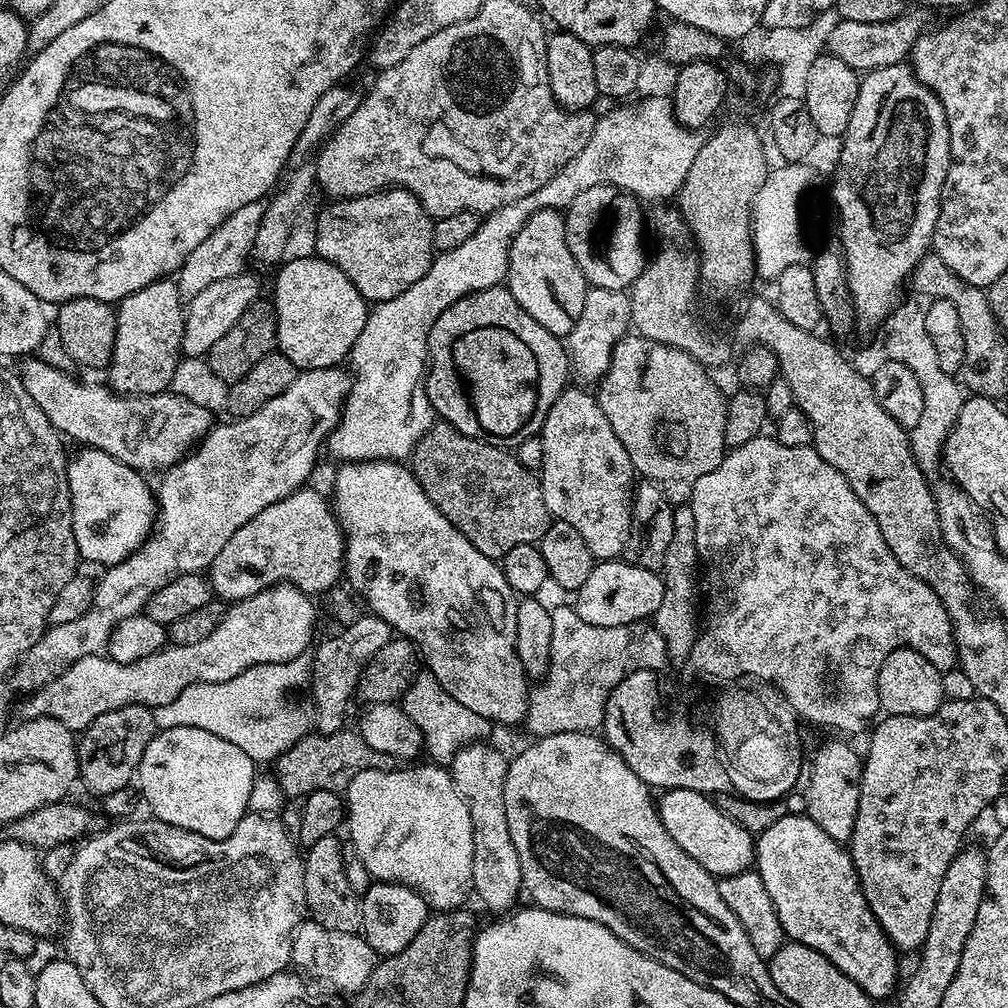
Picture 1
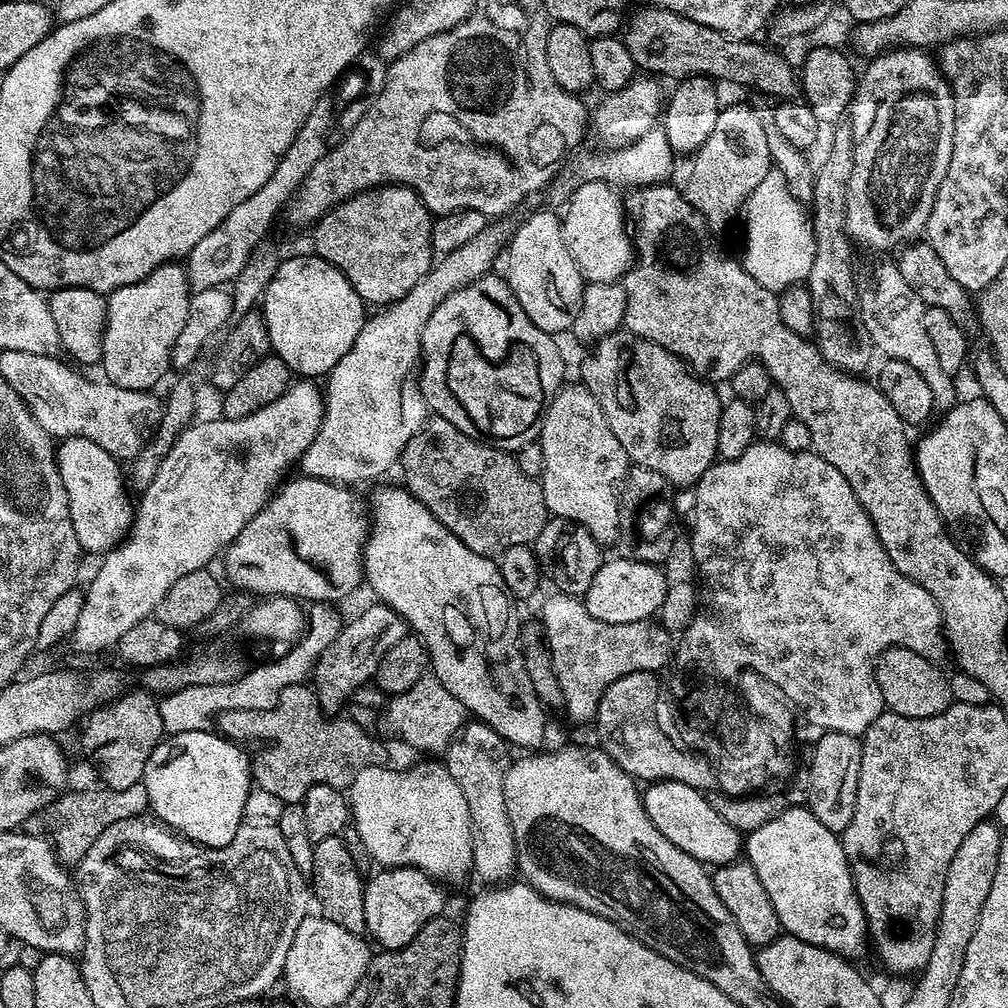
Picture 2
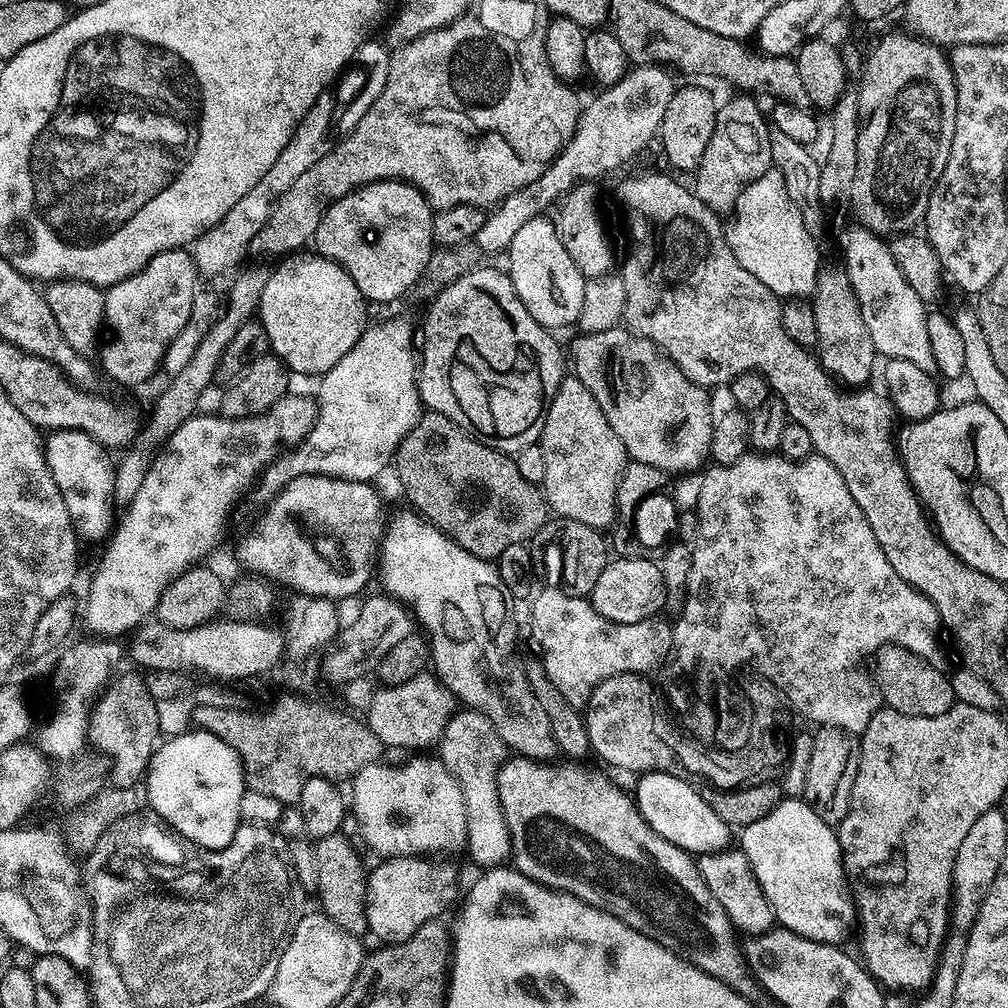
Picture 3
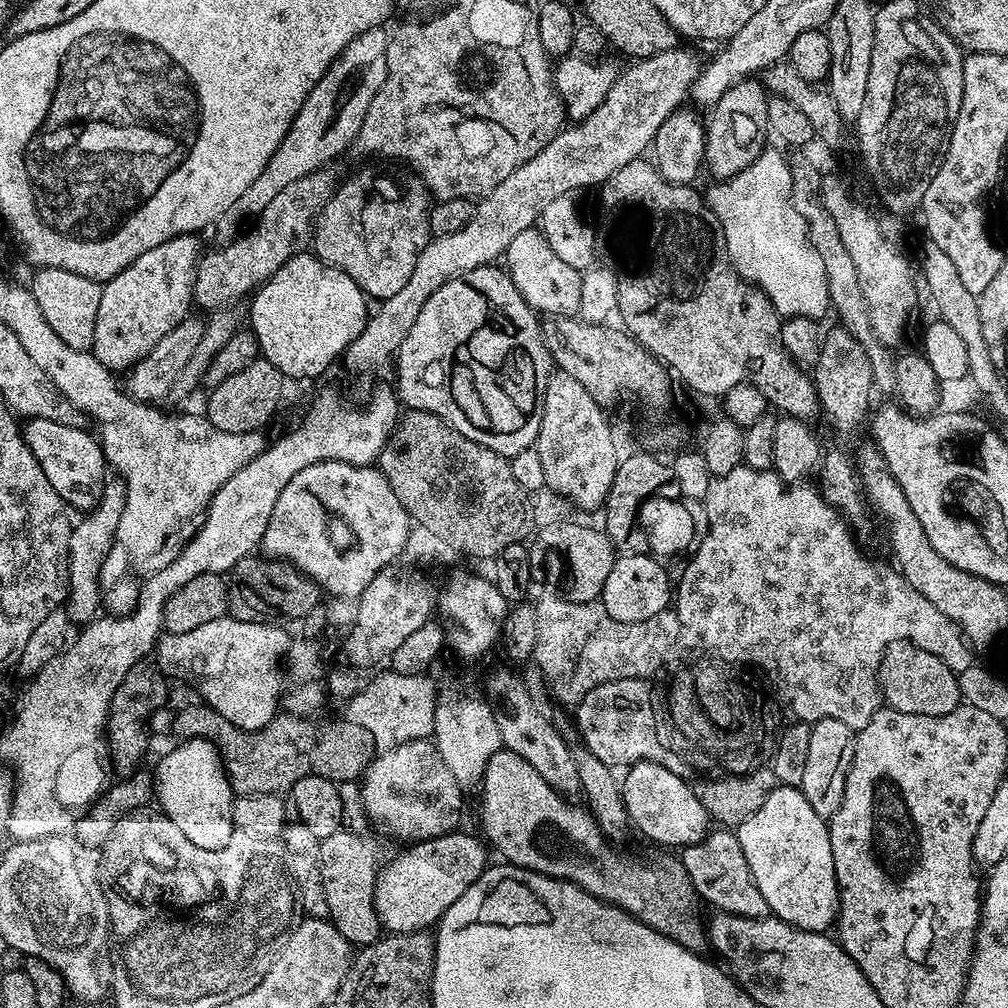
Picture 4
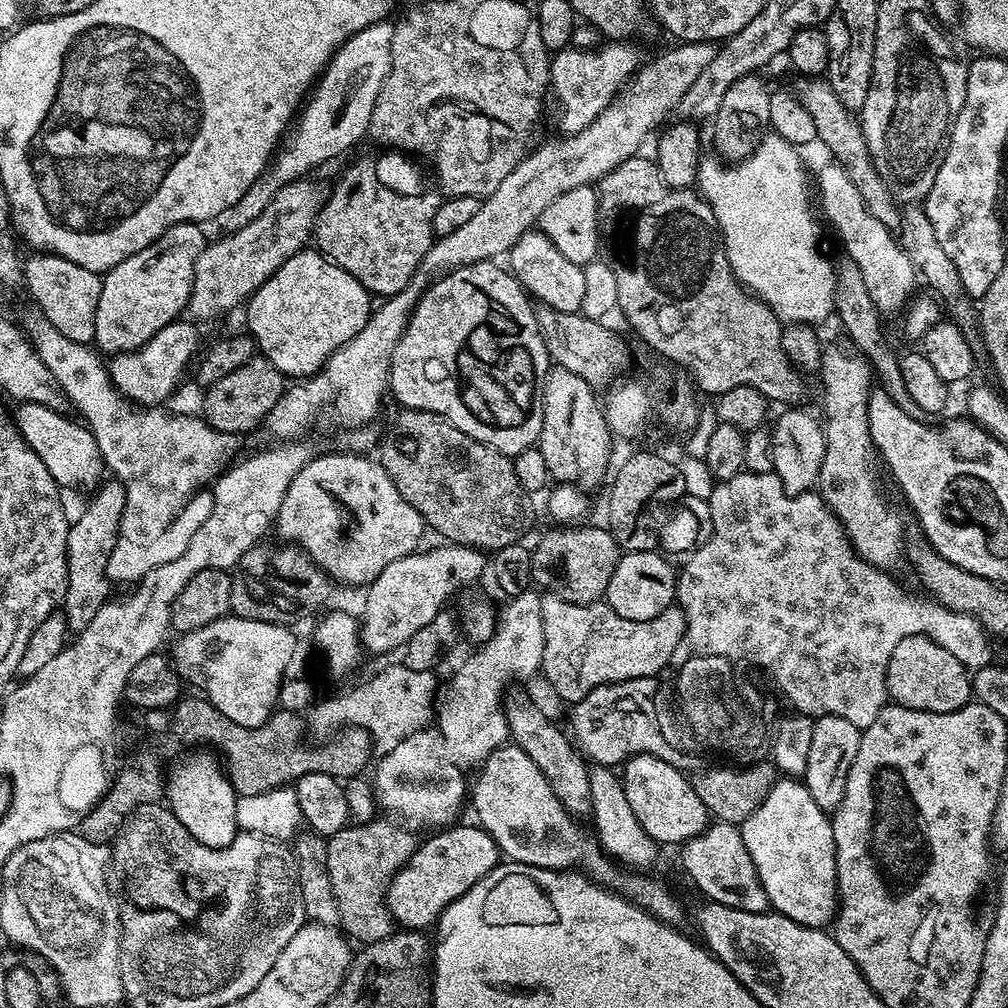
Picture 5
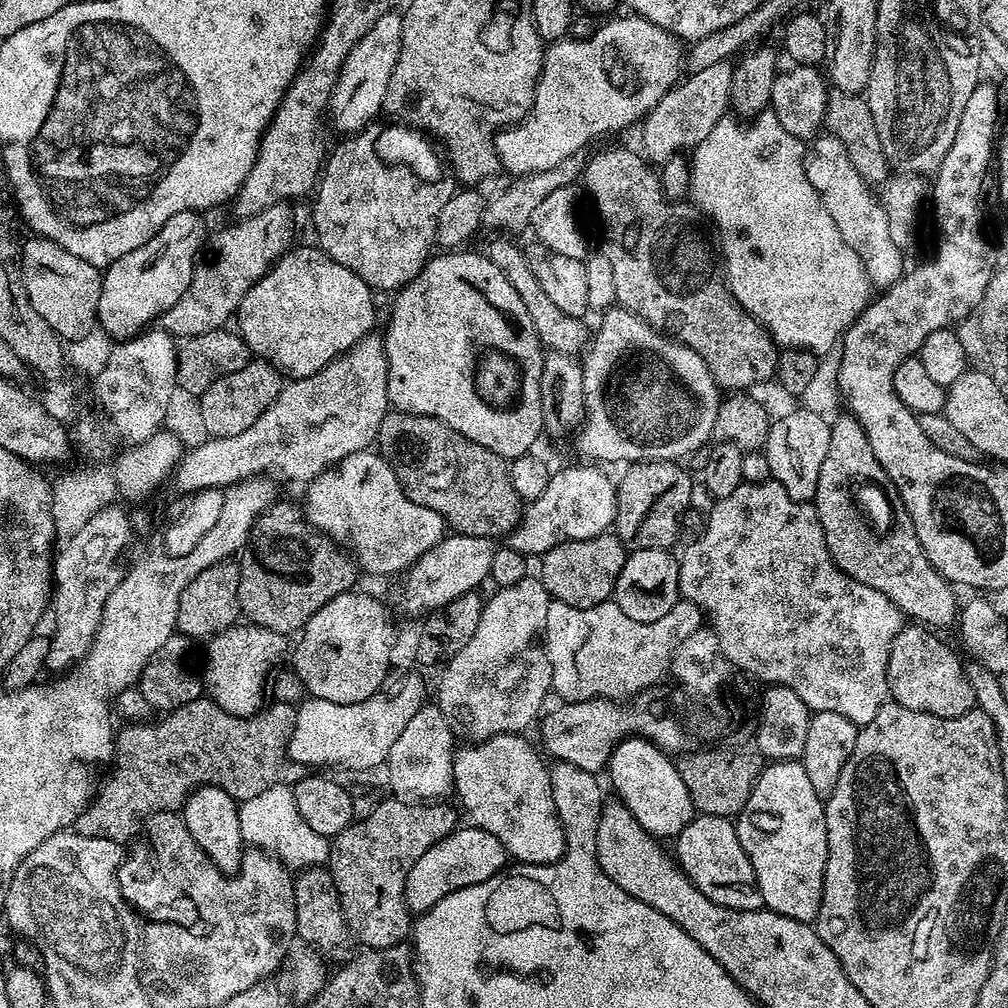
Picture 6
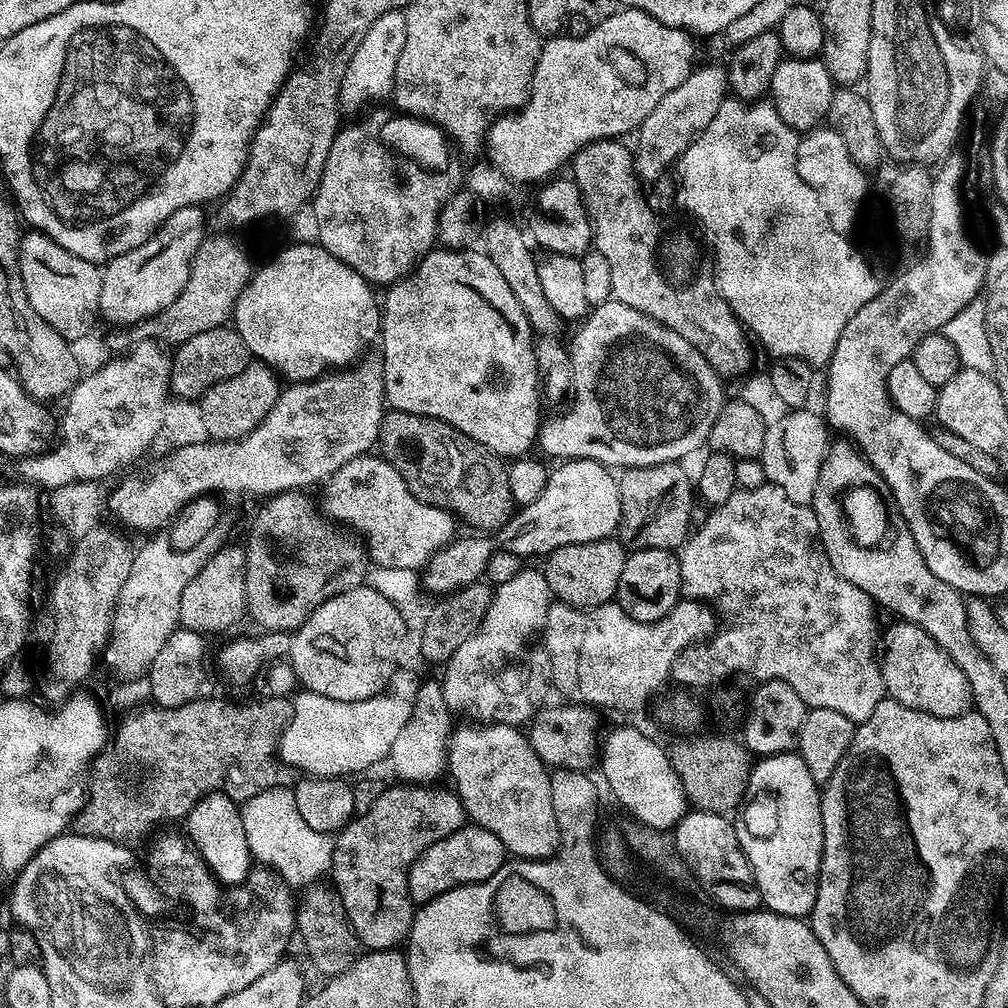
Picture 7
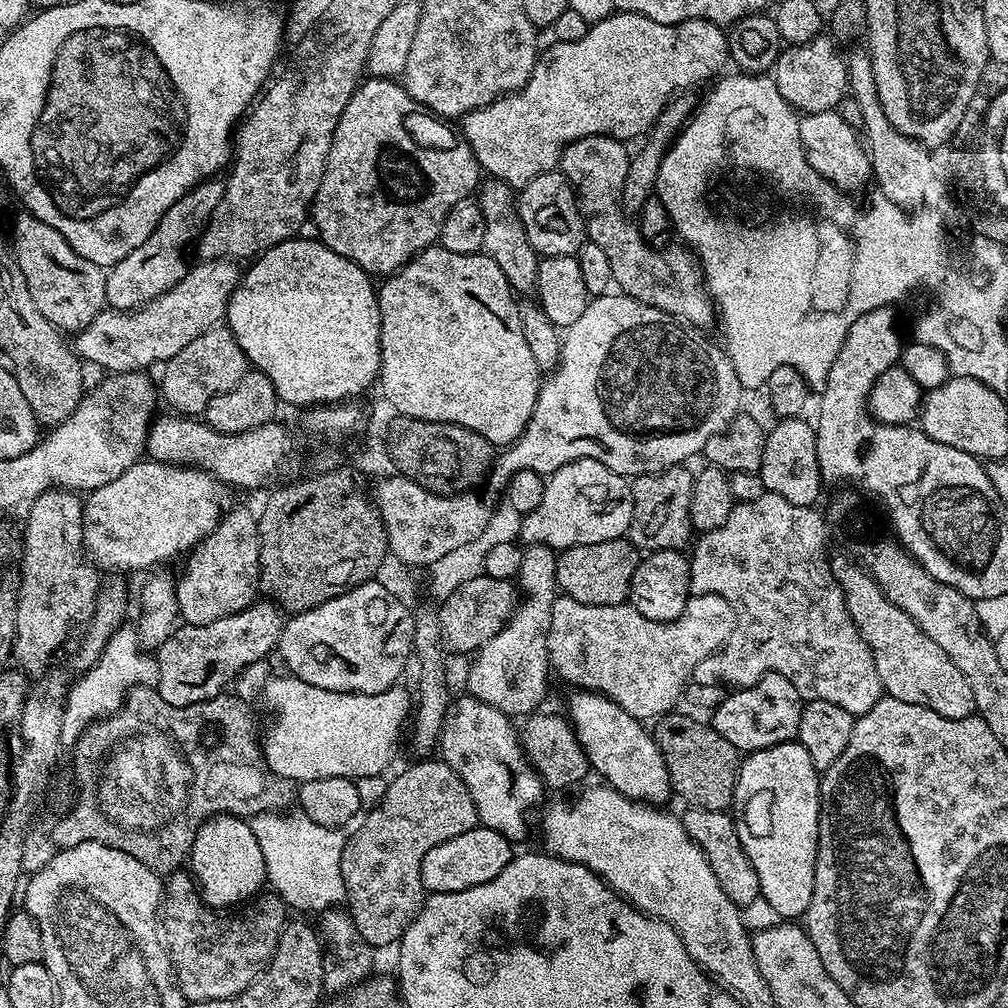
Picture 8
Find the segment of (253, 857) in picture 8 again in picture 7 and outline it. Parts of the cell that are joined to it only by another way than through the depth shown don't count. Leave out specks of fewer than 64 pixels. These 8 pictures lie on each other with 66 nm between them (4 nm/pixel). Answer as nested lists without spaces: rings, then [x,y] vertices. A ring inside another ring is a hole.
[[[211,792],[200,799],[186,814],[186,836],[194,845],[212,875],[225,886],[244,883],[254,867],[252,854],[246,844],[246,830],[242,830],[240,804],[220,792]]]

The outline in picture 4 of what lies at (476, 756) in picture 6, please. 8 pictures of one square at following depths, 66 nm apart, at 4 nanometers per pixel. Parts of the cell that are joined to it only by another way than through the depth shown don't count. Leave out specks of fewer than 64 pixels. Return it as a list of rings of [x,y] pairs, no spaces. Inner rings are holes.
[[[501,750],[490,758],[484,771],[482,789],[484,788],[484,832],[492,839],[491,847],[501,852],[507,863],[517,868],[529,868],[531,872],[541,872],[553,876],[555,880],[569,880],[586,890],[597,900],[613,904],[624,912],[629,912],[636,920],[658,930],[666,938],[678,942],[683,948],[692,952],[707,949],[710,940],[706,935],[705,921],[700,921],[702,901],[696,892],[690,874],[686,874],[684,864],[673,856],[631,856],[628,852],[619,852],[611,848],[609,837],[596,824],[587,807],[571,804],[556,789],[551,788],[534,766],[518,754]]]

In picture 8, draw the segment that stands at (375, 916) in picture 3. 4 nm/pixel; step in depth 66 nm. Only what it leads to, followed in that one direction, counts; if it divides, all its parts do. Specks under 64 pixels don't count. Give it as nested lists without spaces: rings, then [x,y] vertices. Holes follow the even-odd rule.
[[[477,826],[466,830],[466,834],[458,834],[458,838],[450,838],[446,842],[438,842],[422,858],[422,882],[429,893],[461,892],[470,890],[470,886],[478,886],[482,882],[490,882],[490,878],[498,878],[502,870],[514,855],[513,841],[507,840],[498,830],[490,830]]]

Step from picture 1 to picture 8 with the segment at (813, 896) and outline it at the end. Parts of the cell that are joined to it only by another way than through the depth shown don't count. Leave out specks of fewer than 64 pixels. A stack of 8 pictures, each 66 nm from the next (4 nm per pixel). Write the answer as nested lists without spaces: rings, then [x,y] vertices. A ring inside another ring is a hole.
[[[799,742],[749,752],[741,759],[740,772],[736,776],[734,819],[744,852],[754,866],[754,874],[758,874],[763,903],[768,903],[780,915],[777,917],[803,917],[814,894],[814,870],[820,837],[820,776],[814,762],[810,762],[810,754],[806,754]]]

